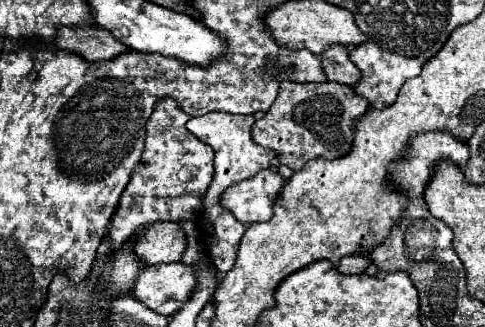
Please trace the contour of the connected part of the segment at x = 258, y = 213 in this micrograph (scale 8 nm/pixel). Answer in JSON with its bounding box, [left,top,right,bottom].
[221,168,281,226]

